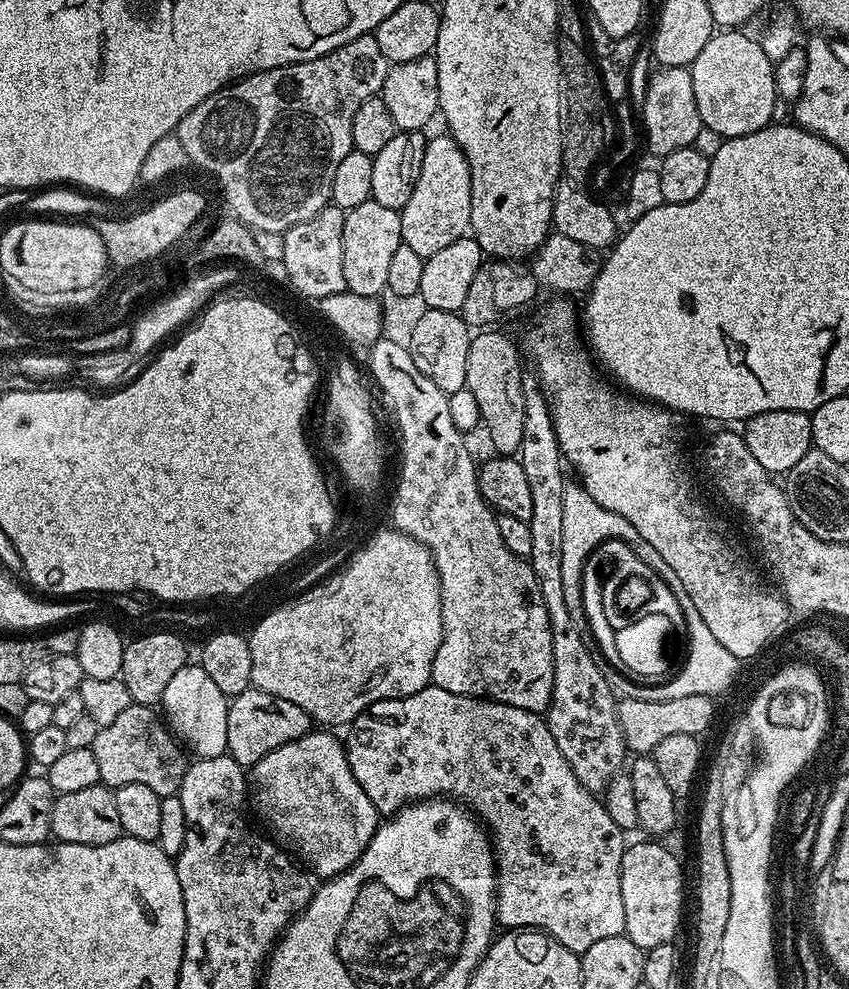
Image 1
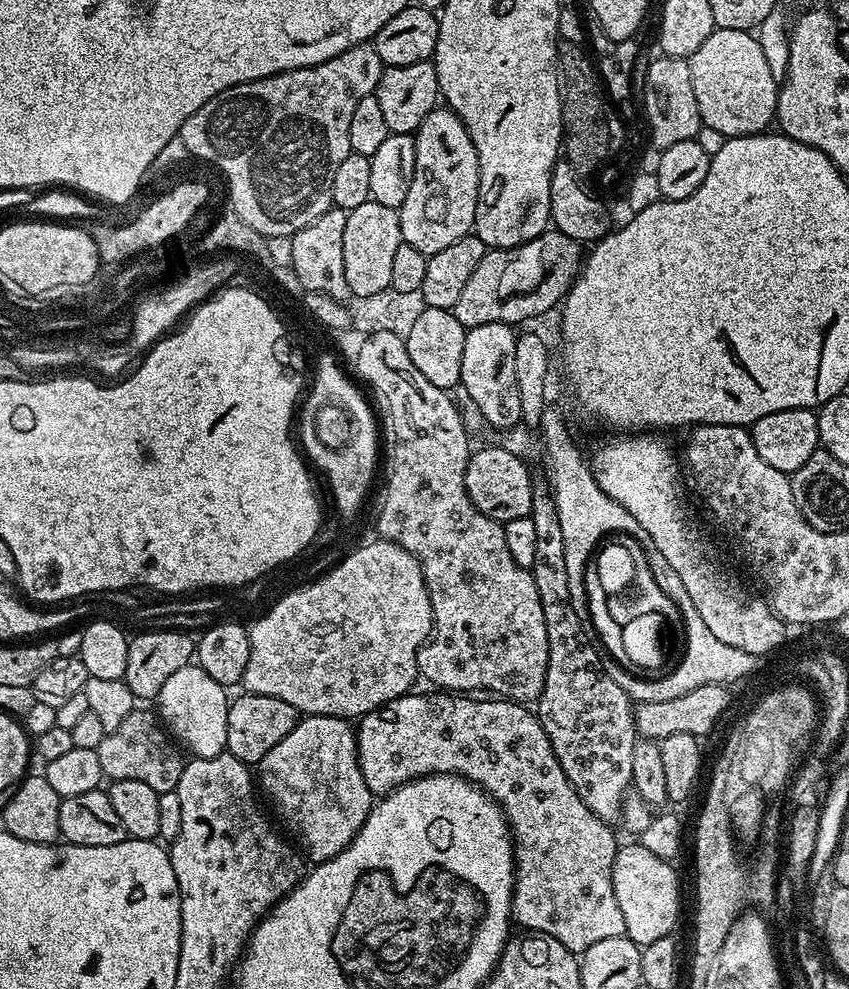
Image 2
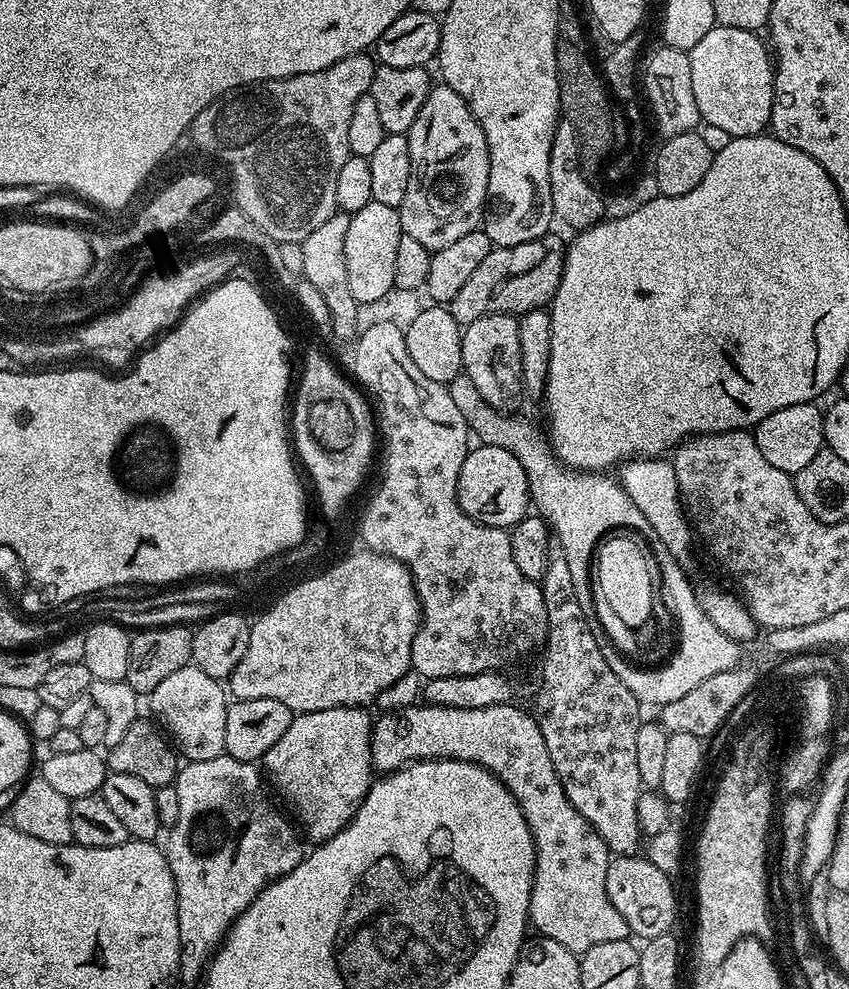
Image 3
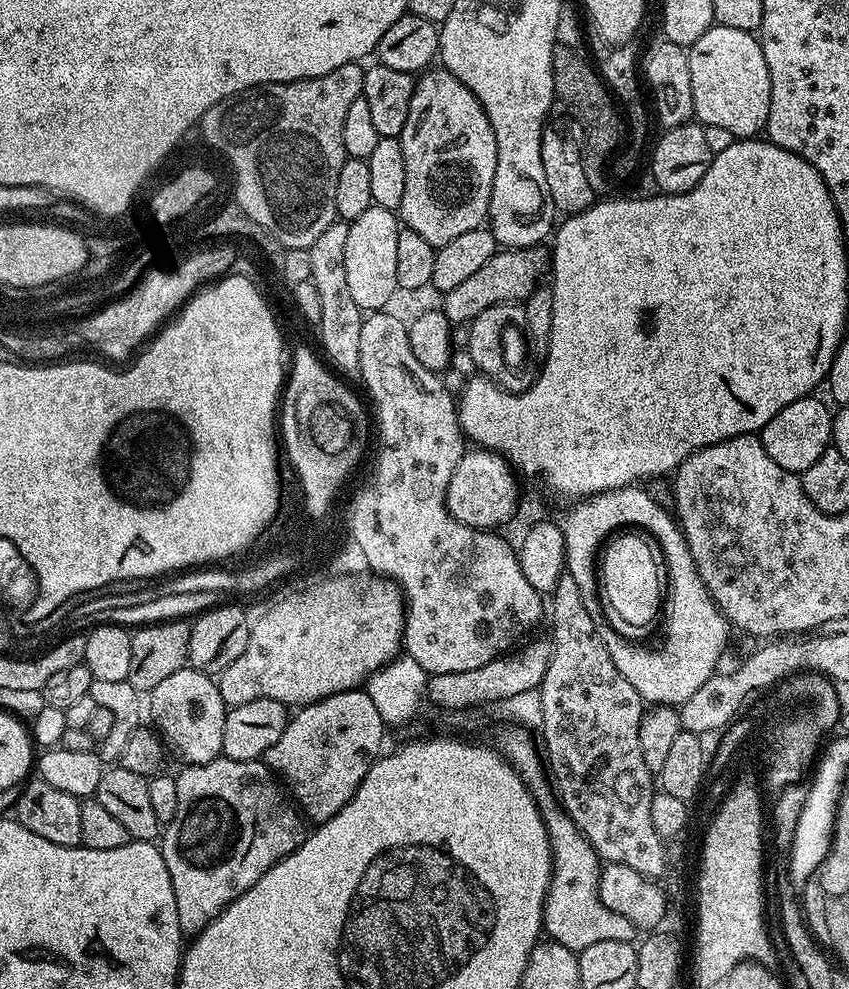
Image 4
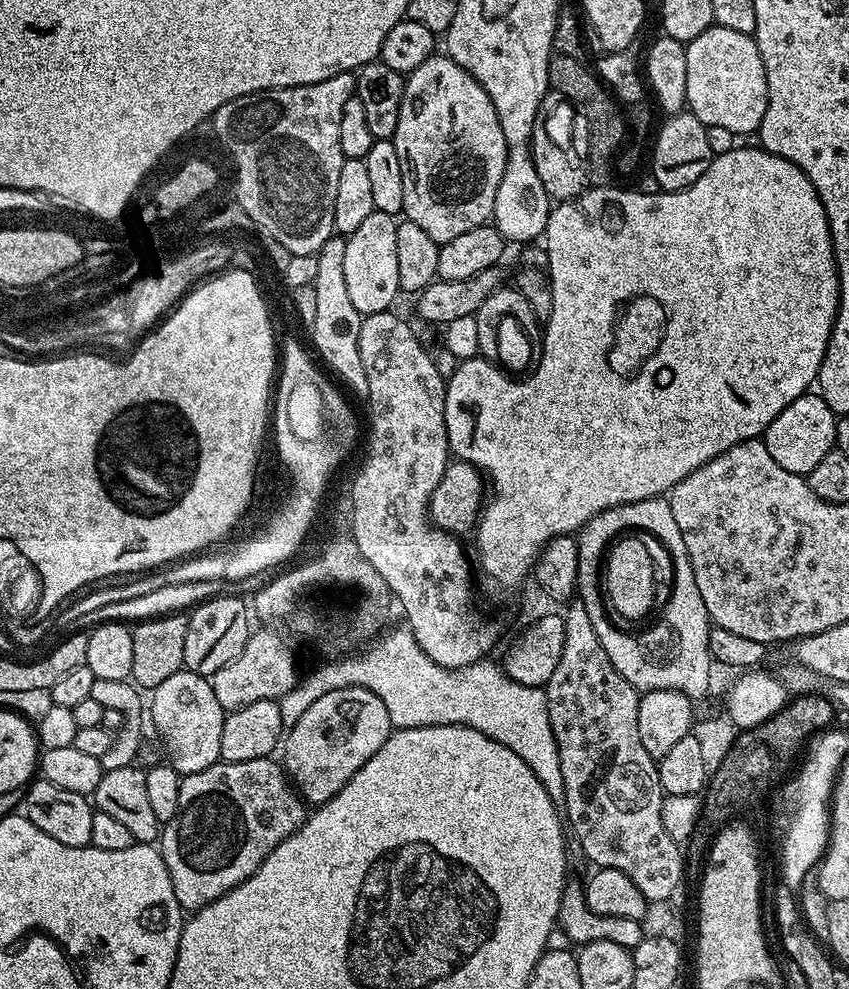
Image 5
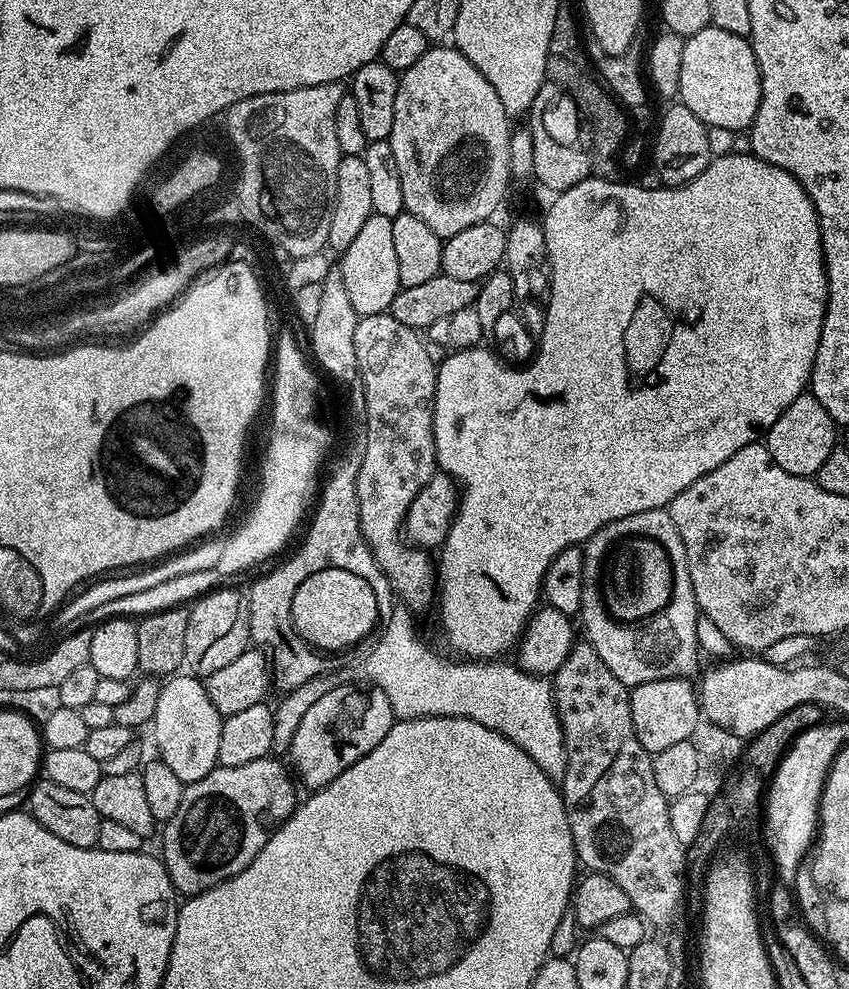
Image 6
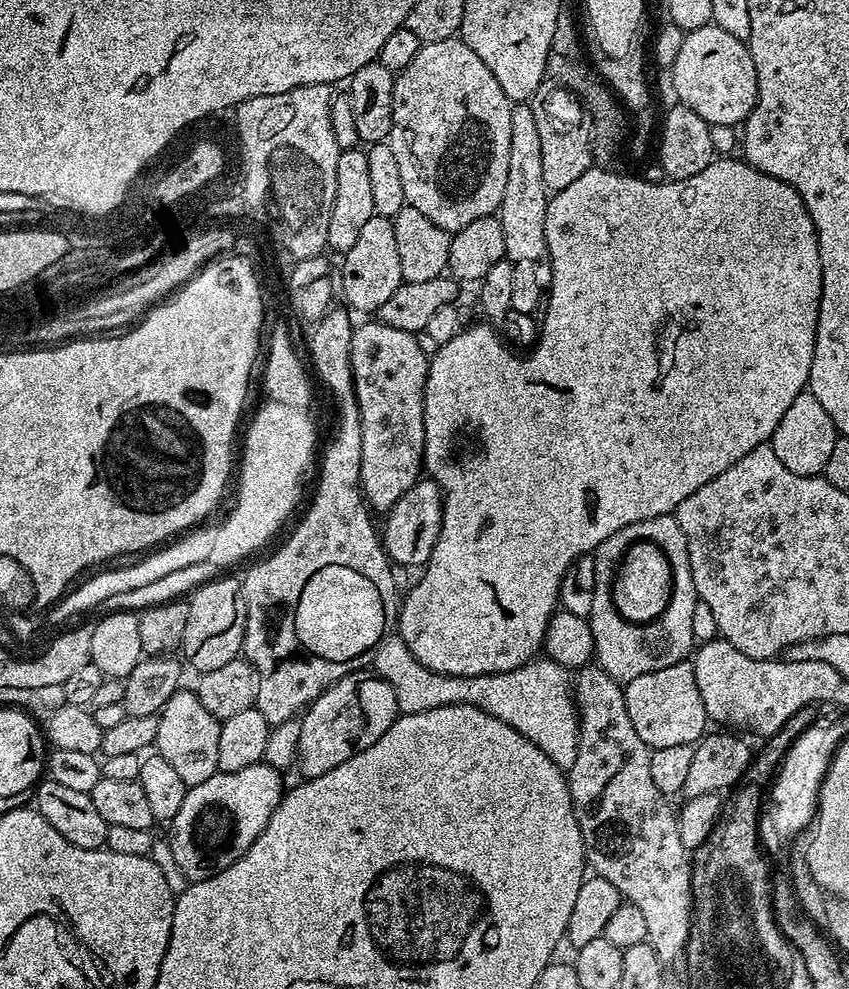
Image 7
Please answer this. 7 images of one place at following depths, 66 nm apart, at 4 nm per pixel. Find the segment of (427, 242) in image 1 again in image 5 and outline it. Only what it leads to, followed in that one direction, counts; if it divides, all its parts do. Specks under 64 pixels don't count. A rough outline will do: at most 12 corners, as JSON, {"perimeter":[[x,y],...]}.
{"perimeter":[[447,54],[407,73],[403,215],[436,244],[489,223],[508,161]]}

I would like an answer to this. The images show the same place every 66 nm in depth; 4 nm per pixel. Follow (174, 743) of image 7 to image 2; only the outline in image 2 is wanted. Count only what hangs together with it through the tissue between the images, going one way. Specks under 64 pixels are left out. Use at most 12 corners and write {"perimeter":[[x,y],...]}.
{"perimeter":[[195,663],[154,701],[195,758],[228,747],[230,696]]}

